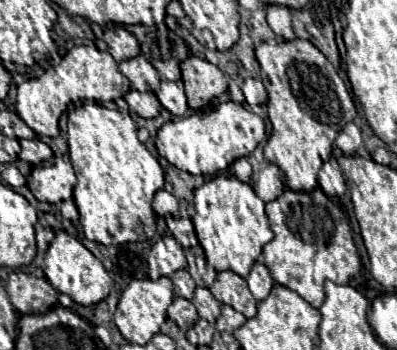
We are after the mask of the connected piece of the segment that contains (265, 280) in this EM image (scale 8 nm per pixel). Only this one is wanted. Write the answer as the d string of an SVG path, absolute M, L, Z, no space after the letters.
M262 263L252 265L252 271L246 277L246 281L248 281L248 287L256 301L262 301L264 297L268 297L270 289L274 287L274 279L272 279L270 271L266 269L266 265L262 265Z

